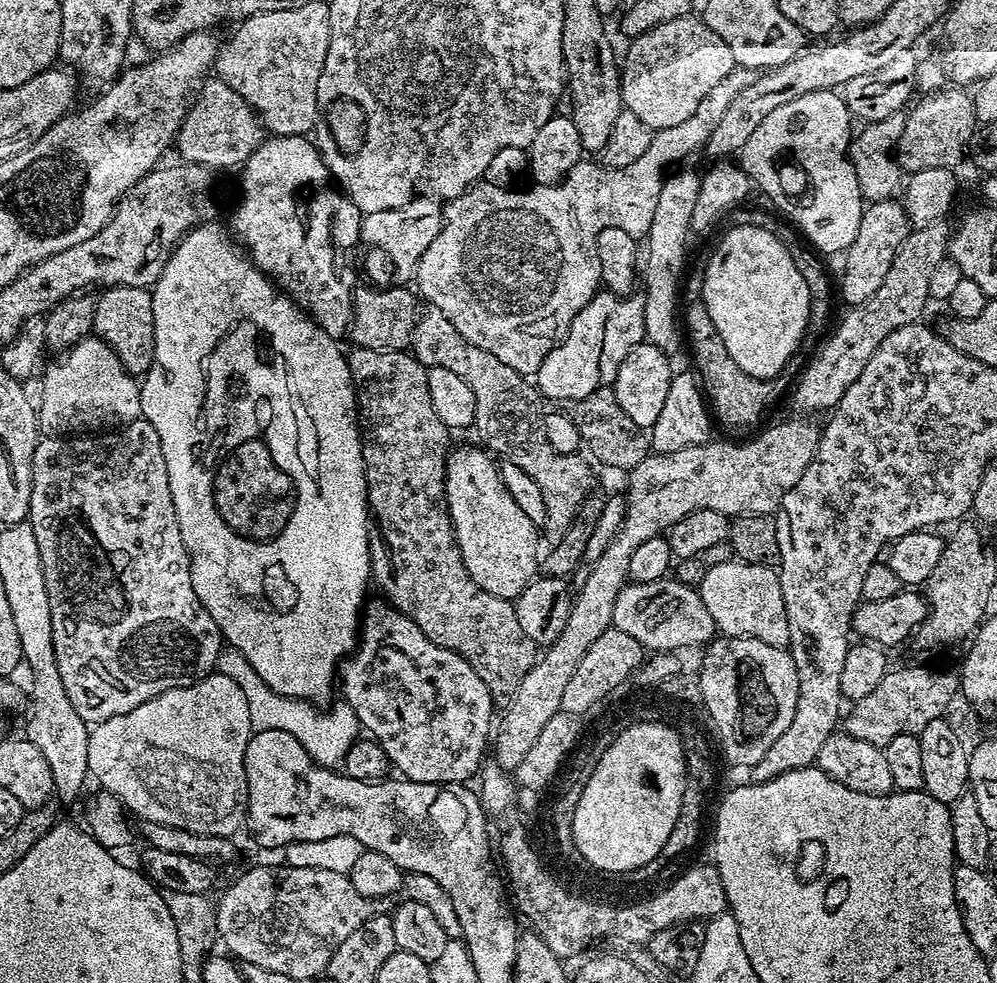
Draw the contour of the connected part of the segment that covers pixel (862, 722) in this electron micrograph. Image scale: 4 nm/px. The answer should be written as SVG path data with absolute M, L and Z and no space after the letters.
M902 666L893 667L886 672L874 691L855 701L849 708L850 712L845 713L842 728L843 731L850 733L854 738L860 738L864 742L870 742L874 746L883 748L898 734L914 733L919 735L922 729L925 729L930 722L941 719L948 706L951 704L954 696L959 693L960 679L959 675L952 669L944 672L926 669L922 666Z

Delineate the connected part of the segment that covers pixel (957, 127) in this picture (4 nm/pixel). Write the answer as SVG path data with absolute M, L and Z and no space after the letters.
M945 86L938 92L923 95L920 99L922 100L918 104L913 103L907 109L902 138L896 147L896 161L908 174L918 170L955 169L956 164L966 160L966 153L978 127L972 97L963 87Z

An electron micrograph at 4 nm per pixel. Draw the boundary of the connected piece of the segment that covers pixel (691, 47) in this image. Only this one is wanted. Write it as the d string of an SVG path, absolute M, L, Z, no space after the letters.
M695 15L674 18L673 21L662 22L648 32L642 33L631 41L628 53L623 53L620 70L620 99L623 107L635 114L647 128L659 130L678 126L678 122L686 122L694 110L698 110L698 102L730 74L730 70L738 67L734 54L730 54L730 46L706 26L703 19Z

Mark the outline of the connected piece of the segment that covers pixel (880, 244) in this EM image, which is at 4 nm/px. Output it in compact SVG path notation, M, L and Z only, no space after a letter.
M899 199L873 200L865 207L862 222L858 222L858 234L854 234L854 242L850 242L848 251L842 256L844 269L840 272L840 292L844 295L845 305L866 302L874 290L882 286L890 270L890 262L894 262L894 254L908 237L909 231L908 215Z

